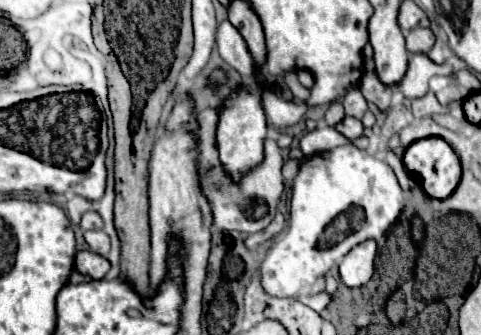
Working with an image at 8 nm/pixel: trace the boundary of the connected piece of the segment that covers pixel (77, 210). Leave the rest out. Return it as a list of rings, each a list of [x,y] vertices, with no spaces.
[[[74,196],[74,198],[68,200],[68,216],[70,216],[70,220],[72,220],[74,224],[78,224],[78,222],[80,222],[80,216],[82,216],[86,210],[90,210],[90,208],[92,208],[92,202],[88,202],[88,200],[82,198],[82,196]]]

